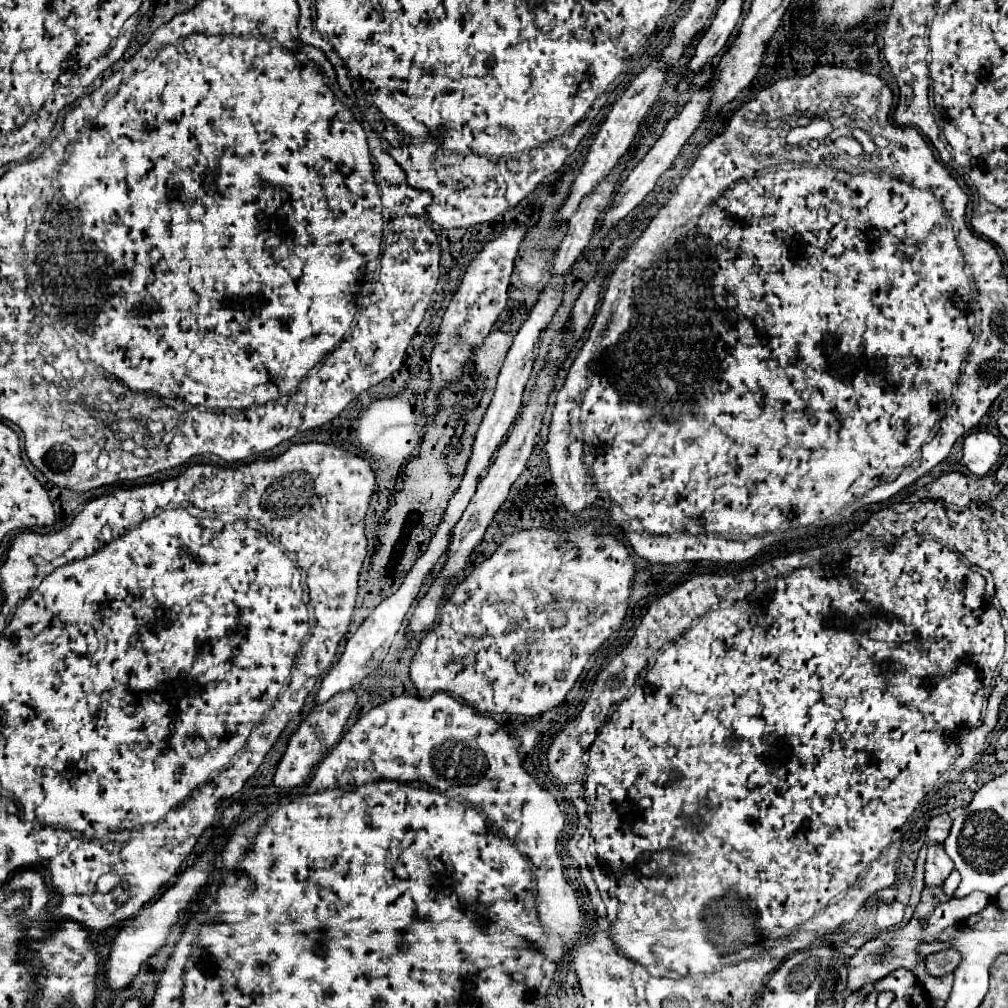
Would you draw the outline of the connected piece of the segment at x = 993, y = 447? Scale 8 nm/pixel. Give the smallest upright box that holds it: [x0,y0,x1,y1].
[962,432,1000,476]

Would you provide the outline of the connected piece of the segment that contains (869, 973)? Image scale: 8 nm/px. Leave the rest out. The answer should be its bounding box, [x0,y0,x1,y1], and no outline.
[848,918,926,992]

